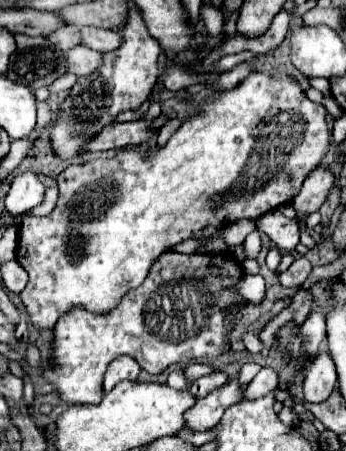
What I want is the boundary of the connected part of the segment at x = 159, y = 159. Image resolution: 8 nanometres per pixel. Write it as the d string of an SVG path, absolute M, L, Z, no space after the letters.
M251 73L243 83L239 83L235 89L221 93L219 97L215 97L213 101L207 101L203 111L187 121L183 121L183 125L171 135L171 139L167 141L165 147L161 149L145 149L145 147L133 147L133 149L121 149L117 151L115 157L111 159L93 159L81 165L69 165L61 175L59 175L59 199L57 199L57 207L53 209L51 215L47 217L33 217L27 215L23 219L21 225L21 233L19 233L19 249L17 249L17 261L19 265L27 271L29 275L29 283L27 287L19 293L21 303L25 305L31 323L37 331L47 331L51 329L59 317L63 317L65 313L69 313L71 309L85 309L89 313L95 315L105 315L111 309L117 307L117 303L121 301L123 293L127 293L129 289L135 289L137 285L143 283L143 279L149 273L149 267L155 263L155 259L167 249L173 247L175 243L181 243L193 235L199 235L207 225L231 225L239 219L259 219L261 215L289 203L301 189L305 177L319 165L321 157L327 153L329 149L329 127L327 127L327 109L319 103L313 103L305 97L303 89L297 85L295 79L287 77L287 75L269 75L269 73Z

